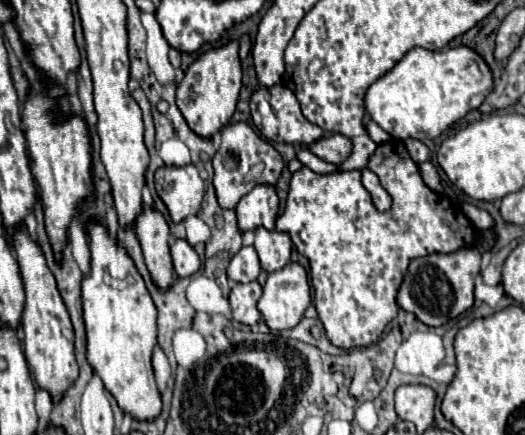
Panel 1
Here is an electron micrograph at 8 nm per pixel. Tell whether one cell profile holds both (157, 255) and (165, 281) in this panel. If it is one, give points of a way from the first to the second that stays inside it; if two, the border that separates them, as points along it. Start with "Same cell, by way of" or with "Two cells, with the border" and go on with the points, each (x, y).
Same cell, by way of (159, 268)

